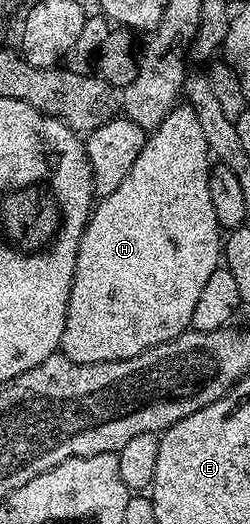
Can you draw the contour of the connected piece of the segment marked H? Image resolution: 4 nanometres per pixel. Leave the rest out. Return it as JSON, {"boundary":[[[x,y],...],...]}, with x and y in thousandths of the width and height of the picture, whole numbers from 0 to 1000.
{"boundary":[[[744,197],[704,198],[700,206],[676,212],[676,219],[644,227],[632,242],[600,248],[580,281],[564,281],[564,296],[548,296],[532,319],[516,319],[516,334],[484,342],[468,365],[452,365],[452,372],[408,378],[368,397],[364,412],[348,418],[348,431],[324,448],[324,464],[308,471],[308,502],[276,555],[276,586],[260,601],[260,632],[244,660],[252,679],[312,697],[496,689],[532,677],[564,677],[764,628],[788,569],[804,563],[804,553],[820,550],[836,525],[852,525],[852,517],[884,506],[884,431],[868,408],[852,403],[852,378],[836,372],[836,334],[848,321],[852,302],[832,286],[804,233],[788,227],[788,212],[772,212]]]}

